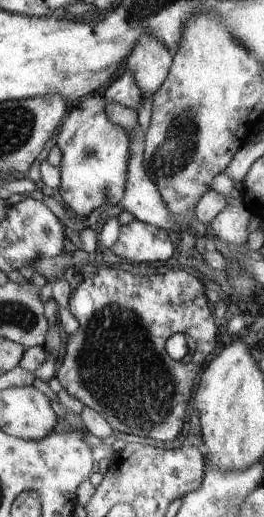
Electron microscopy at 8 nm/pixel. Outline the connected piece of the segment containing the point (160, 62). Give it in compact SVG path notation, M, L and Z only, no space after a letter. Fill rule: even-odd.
M147 33L147 37L143 37L127 60L127 71L133 73L135 85L143 96L152 96L166 83L173 67L173 57L173 51L155 35Z

